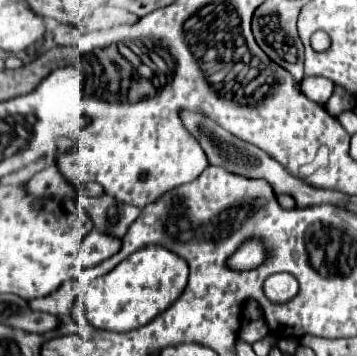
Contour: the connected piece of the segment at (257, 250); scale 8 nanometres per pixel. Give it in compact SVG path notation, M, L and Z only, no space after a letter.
M251 240L251 242L245 242L241 250L237 250L231 256L229 266L235 270L251 270L251 268L257 268L263 262L263 258L265 258L263 244L257 240Z

